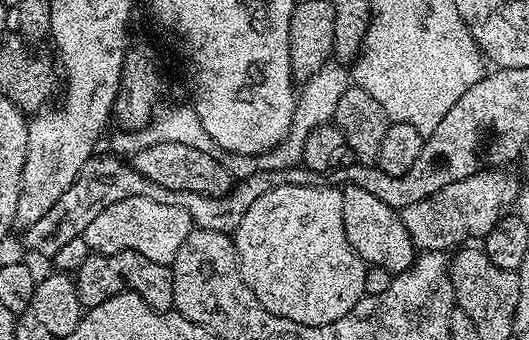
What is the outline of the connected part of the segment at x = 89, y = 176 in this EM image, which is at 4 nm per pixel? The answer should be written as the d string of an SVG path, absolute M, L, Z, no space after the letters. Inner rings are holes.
M95 155L91 157L80 171L78 178L72 183L72 187L68 187L68 191L64 191L64 195L60 195L60 199L56 199L56 207L52 207L52 211L48 211L48 215L44 215L44 219L25 226L26 245L32 252L39 253L46 259L53 259L56 251L60 251L60 247L64 247L66 244L72 243L72 239L82 236L88 223L92 223L92 219L96 219L96 215L100 215L100 211L112 207L112 203L120 203L120 199L143 197L152 199L156 203L168 203L172 207L184 207L184 211L188 211L188 215L197 228L233 234L234 230L240 227L240 219L244 219L248 207L252 207L252 203L256 203L256 199L260 199L260 195L281 185L312 187L316 184L315 174L311 173L309 169L295 167L243 177L229 193L219 197L196 195L192 191L172 191L160 187L160 183L152 183L152 179L140 175L127 162L125 165L122 162L125 160L114 155L109 156Z

